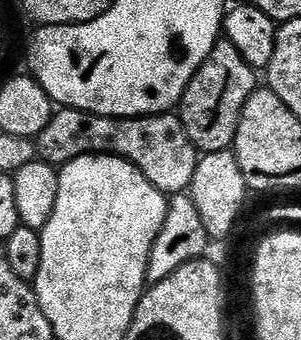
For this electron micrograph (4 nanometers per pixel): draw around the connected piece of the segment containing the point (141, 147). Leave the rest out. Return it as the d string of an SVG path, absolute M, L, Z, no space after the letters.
M62 107L54 111L51 122L35 138L37 154L49 164L60 166L80 156L116 153L131 162L155 186L166 194L181 194L195 176L199 159L180 115L97 116L78 108Z

